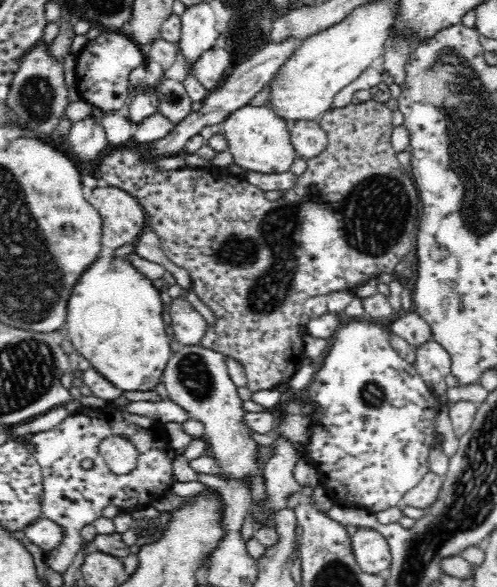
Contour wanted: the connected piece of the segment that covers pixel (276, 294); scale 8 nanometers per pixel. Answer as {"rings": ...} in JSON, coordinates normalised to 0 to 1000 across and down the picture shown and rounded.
{"rings":[[[742,170],[742,174],[730,174],[728,177],[698,177],[694,182],[686,181],[678,186],[666,186],[644,199],[642,208],[648,215],[648,220],[658,227],[660,247],[654,250],[654,256],[646,259],[646,262],[640,262],[638,266],[614,273],[614,276],[618,278],[618,290],[614,290],[614,295],[598,302],[594,317],[590,320],[571,325],[569,334],[553,342],[545,342],[533,337],[535,327],[525,322],[517,322],[517,319],[501,313],[501,308],[493,307],[493,302],[467,300],[457,288],[451,288],[447,284],[427,284],[421,288],[390,288],[384,284],[374,284],[366,290],[324,290],[312,279],[312,276],[320,269],[316,269],[316,266],[298,266],[298,261],[290,259],[290,254],[294,254],[294,249],[290,247],[274,247],[268,250],[231,250],[221,256],[211,266],[207,266],[207,271],[203,273],[203,283],[199,283],[199,295],[203,295],[203,302],[197,303],[207,315],[219,315],[254,324],[264,334],[270,334],[278,341],[278,344],[284,346],[284,351],[290,351],[290,359],[298,368],[296,382],[300,382],[300,387],[304,387],[304,390],[308,390],[308,394],[312,394],[312,399],[316,399],[316,402],[320,404],[332,436],[336,436],[336,440],[340,440],[340,443],[344,443],[348,450],[354,450],[356,453],[372,457],[372,460],[380,462],[380,474],[376,477],[378,484],[386,489],[386,497],[396,501],[400,511],[412,516],[429,530],[429,535],[433,535],[437,550],[431,555],[421,555],[416,566],[412,567],[412,572],[408,572],[408,576],[404,578],[402,586],[406,586],[406,589],[410,589],[412,593],[429,595],[429,598],[433,600],[451,603],[453,606],[465,606],[465,610],[473,610],[473,613],[485,617],[485,620],[489,622],[487,627],[491,627],[491,634],[495,635],[497,642],[495,658],[509,670],[521,668],[521,664],[549,664],[563,654],[573,654],[573,651],[579,652],[584,649],[584,644],[594,637],[594,632],[604,627],[606,615],[616,606],[612,598],[614,557],[610,557],[610,554],[606,552],[606,535],[610,535],[610,521],[614,520],[614,514],[620,508],[626,508],[628,504],[662,501],[662,497],[678,497],[678,494],[716,494],[732,477],[738,477],[738,474],[757,472],[757,468],[761,468],[765,463],[775,463],[775,467],[791,467],[791,463],[797,462],[799,448],[807,446],[807,443],[811,443],[815,436],[819,436],[819,433],[823,433],[823,429],[831,426],[831,399],[839,402],[841,371],[845,370],[847,363],[845,337],[843,329],[839,327],[839,319],[833,313],[833,303],[819,291],[819,286],[811,283],[811,279],[803,278],[799,267],[801,259],[791,252],[789,247],[787,233],[791,220],[795,218],[795,215],[791,213],[789,187],[779,184],[777,177],[763,177],[763,174],[755,174],[755,170]]]}

